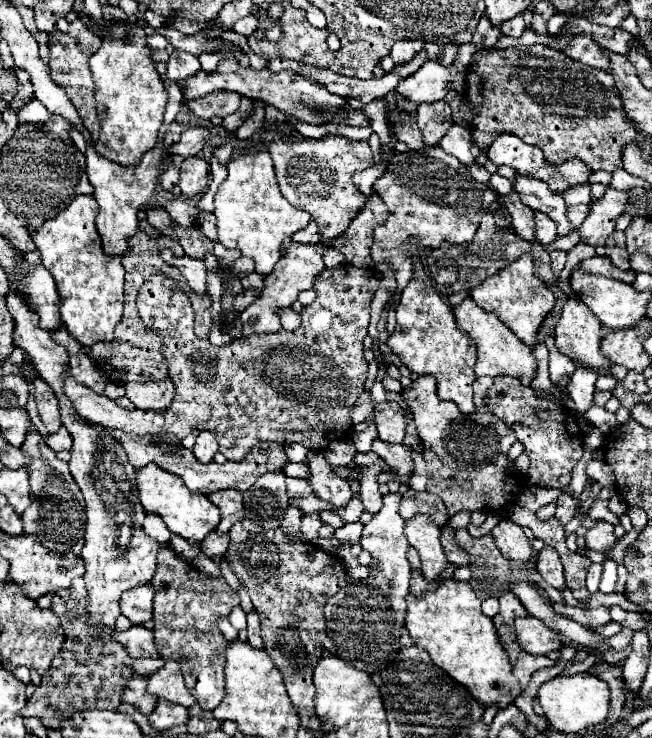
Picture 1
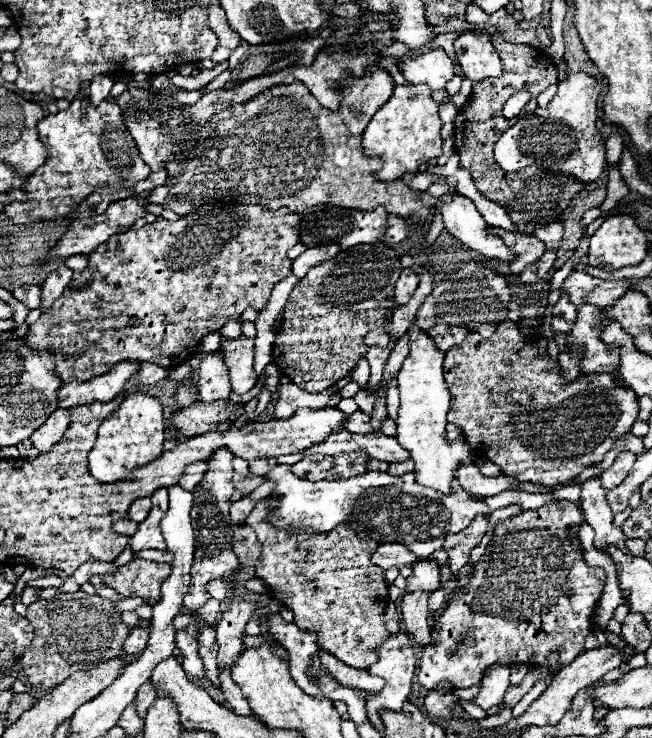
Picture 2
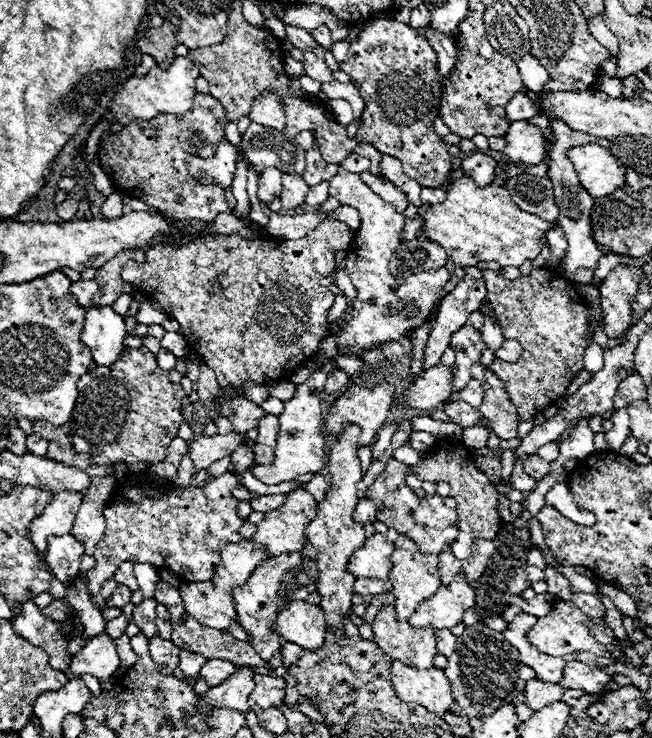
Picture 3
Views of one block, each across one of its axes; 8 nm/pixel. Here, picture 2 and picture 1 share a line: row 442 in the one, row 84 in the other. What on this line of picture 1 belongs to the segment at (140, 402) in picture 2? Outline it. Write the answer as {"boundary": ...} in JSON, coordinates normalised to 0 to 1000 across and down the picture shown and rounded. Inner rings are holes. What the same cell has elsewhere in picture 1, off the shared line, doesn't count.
{"boundary":[[[199,35],[199,51],[160,54],[156,65],[138,79],[138,95],[144,106],[144,133],[153,163],[153,187],[144,195],[147,206],[163,217],[184,225],[206,225],[221,206],[239,198],[242,176],[252,163],[252,144],[258,125],[242,103],[230,79],[233,68],[224,62],[224,46],[218,35]]]}

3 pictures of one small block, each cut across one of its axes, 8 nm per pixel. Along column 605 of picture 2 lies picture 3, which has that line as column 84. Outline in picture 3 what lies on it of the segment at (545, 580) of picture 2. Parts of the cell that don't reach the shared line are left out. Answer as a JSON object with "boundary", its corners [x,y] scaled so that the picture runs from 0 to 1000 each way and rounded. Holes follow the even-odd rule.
{"boundary":[[[196,642],[181,653],[181,664],[175,667],[175,680],[169,680],[160,688],[160,705],[163,705],[163,718],[156,734],[147,737],[147,770],[129,775],[132,786],[132,799],[138,810],[153,799],[156,789],[175,783],[178,770],[190,759],[202,762],[227,762],[239,770],[252,770],[273,783],[282,783],[288,789],[316,789],[325,786],[331,764],[337,764],[337,745],[350,734],[368,734],[371,726],[365,724],[368,713],[377,707],[365,699],[365,675],[356,672],[356,664],[365,659],[365,648],[359,642],[340,642],[334,648],[325,648],[322,656],[313,659],[285,659],[273,661],[267,653],[261,653],[261,667],[258,667],[258,653],[245,653],[233,648],[230,642]],[[196,661],[215,661],[218,664],[218,678],[215,680],[196,680],[190,675],[190,664]]]}

